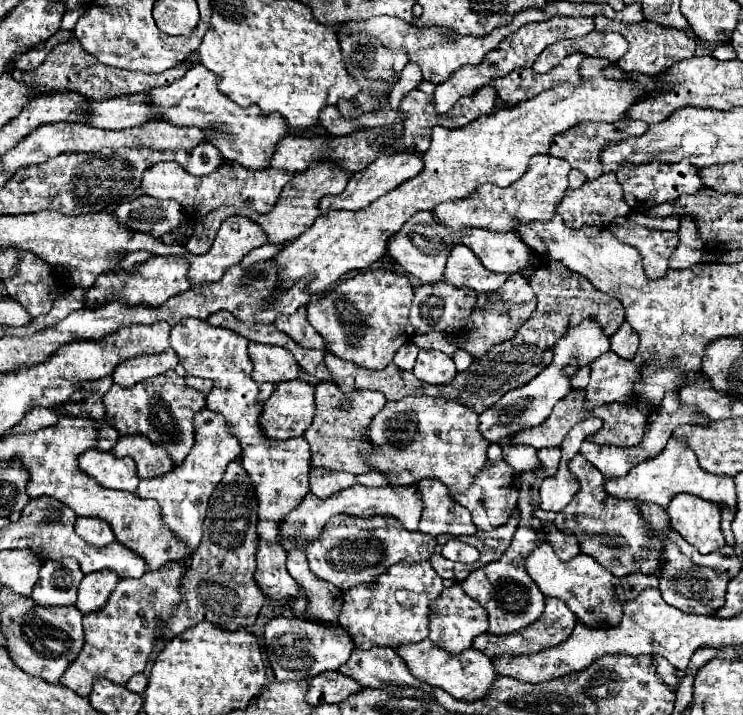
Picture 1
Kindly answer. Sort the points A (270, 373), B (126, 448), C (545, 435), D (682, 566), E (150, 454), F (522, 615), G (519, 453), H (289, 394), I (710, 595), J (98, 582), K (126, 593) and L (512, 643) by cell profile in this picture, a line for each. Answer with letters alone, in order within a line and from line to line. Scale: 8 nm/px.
A
B E
C
D I
F
G
H
J
K
L

